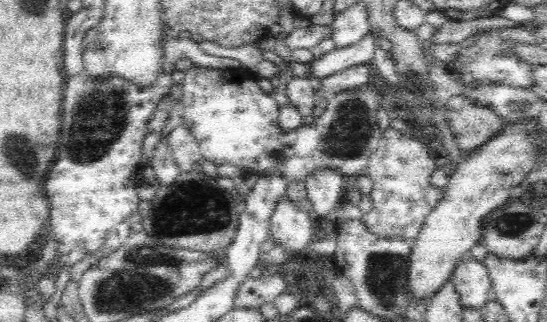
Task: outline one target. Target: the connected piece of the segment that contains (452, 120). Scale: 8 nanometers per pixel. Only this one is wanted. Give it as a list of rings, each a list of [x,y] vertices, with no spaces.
[[[461,96],[451,97],[445,104],[444,117],[454,135],[455,143],[464,155],[485,145],[505,126],[504,121],[490,109]]]

